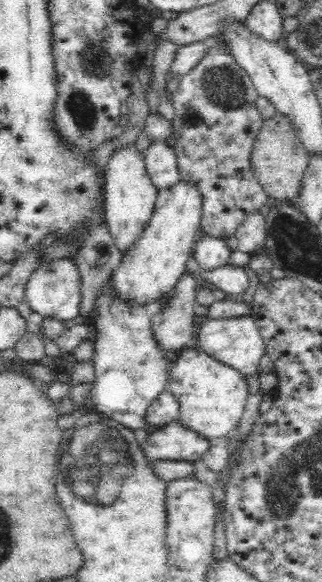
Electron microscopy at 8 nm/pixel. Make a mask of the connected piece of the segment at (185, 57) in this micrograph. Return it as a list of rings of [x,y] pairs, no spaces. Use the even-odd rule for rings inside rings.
[[[214,36],[206,38],[204,41],[178,47],[176,53],[174,53],[174,57],[172,57],[170,68],[168,69],[170,75],[172,75],[172,77],[174,77],[174,75],[186,75],[191,68],[204,57],[204,53],[206,53],[210,47],[217,47],[217,49],[224,51],[226,46],[223,45],[218,37]]]

